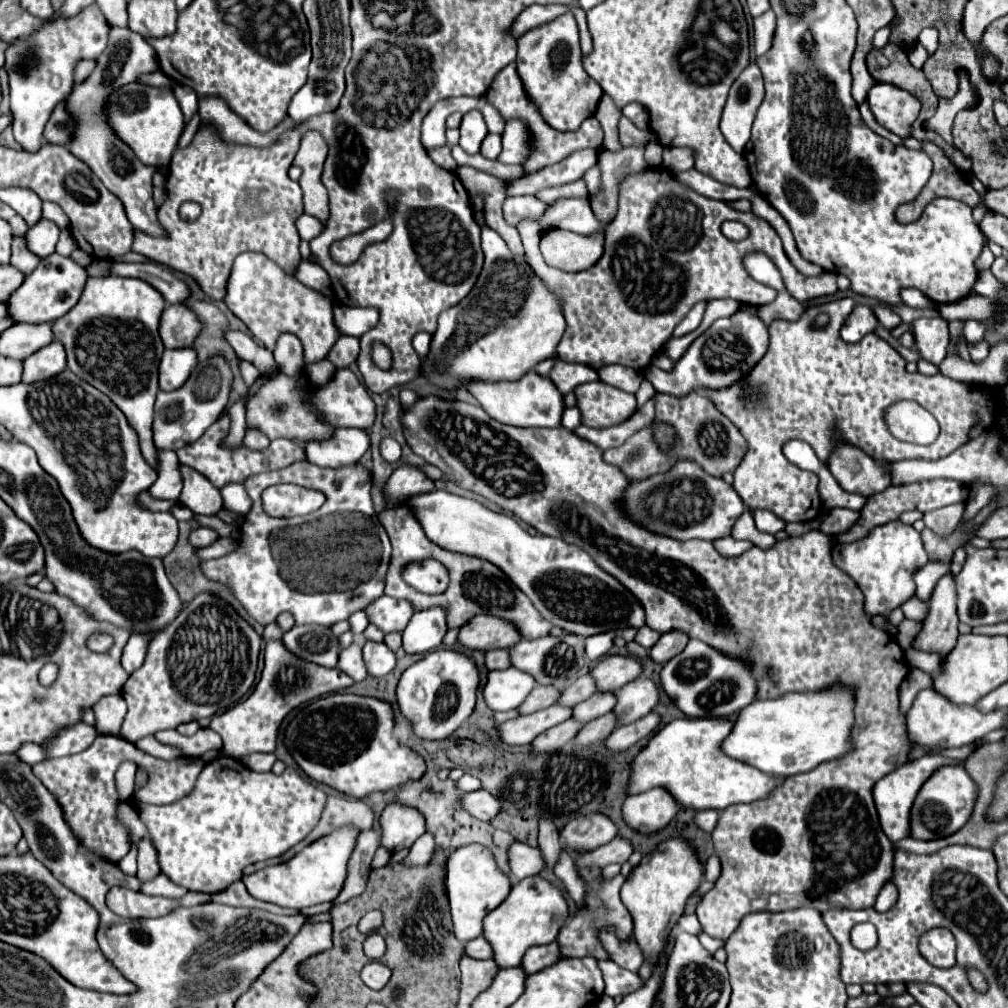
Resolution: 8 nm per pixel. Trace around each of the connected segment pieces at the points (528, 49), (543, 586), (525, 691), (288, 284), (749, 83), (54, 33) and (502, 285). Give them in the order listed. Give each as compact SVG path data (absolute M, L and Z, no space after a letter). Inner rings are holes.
M565 13L539 25L517 39L517 71L529 99L539 107L543 119L559 131L575 131L597 109L603 89L585 75L581 65L579 29L573 13Z
M439 489L409 497L403 505L413 511L433 543L447 551L479 557L497 565L549 623L567 633L587 637L603 631L623 631L627 627L639 629L645 625L639 601L623 589L617 579L599 571L595 561L579 547L571 547L547 535L529 535L513 517Z
M509 667L505 671L491 671L483 689L485 701L493 711L509 711L519 707L535 687L533 675Z
M241 253L231 269L227 283L227 307L249 327L249 331L265 343L269 351L275 349L279 335L293 333L305 349L305 363L315 363L327 357L335 341L341 337L333 321L333 303L321 293L305 287L295 277L287 277L281 267L271 263L263 253Z
M751 63L731 85L723 117L721 133L735 151L743 151L751 135L751 123L764 99L764 81L757 63Z
M95 3L87 7L87 11L81 11L79 15L71 19L55 19L55 23L45 23L43 31L37 31L35 35L29 35L27 39L15 41L11 45L11 51L7 51L5 69L9 73L9 87L11 87L11 113L13 113L13 135L17 143L27 153L35 153L45 145L43 139L43 127L55 109L57 103L65 101L71 93L75 79L73 79L73 67L81 59L97 59L103 53L103 47L107 47L107 35L109 35L109 23L103 19L99 7Z
M483 227L481 231L481 247L485 253L485 265L479 273L479 279L471 293L461 303L445 309L439 315L439 327L431 341L431 353L427 359L423 359L421 367L421 375L425 379L447 389L461 387L469 379L485 381L519 379L527 371L531 371L537 363L555 355L555 347L565 331L565 317L559 297L533 273L525 257L513 255L507 243L499 237L499 233L489 227Z

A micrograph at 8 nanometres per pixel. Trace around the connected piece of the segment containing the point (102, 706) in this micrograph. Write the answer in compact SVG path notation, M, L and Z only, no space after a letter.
M109 695L103 697L95 707L95 717L97 717L97 731L103 735L119 735L119 727L125 719L127 705L121 695Z

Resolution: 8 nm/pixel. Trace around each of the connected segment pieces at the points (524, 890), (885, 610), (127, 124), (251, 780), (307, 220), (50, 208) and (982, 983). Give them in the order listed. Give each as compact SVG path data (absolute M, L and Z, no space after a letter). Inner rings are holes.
M535 875L513 885L507 899L483 919L483 935L495 951L499 969L521 965L523 953L531 945L547 945L557 939L559 929L569 917L569 907L563 891L551 881Z
M901 521L875 527L867 537L853 543L835 543L833 561L841 571L851 575L865 595L865 611L869 615L889 615L915 595L913 573L929 559L921 543L921 535Z
M129 83L121 89L115 89L107 103L107 115L111 127L115 127L115 133L135 151L141 163L157 167L159 171L169 165L185 127L183 111L169 87L147 87L145 83Z
M219 757L203 767L197 777L197 783L191 791L191 801L175 801L171 805L141 805L137 811L145 821L153 843L159 851L161 871L177 885L187 887L189 891L217 893L229 887L233 881L239 881L243 867L265 861L269 857L279 857L289 851L293 845L303 841L311 829L317 825L327 791L313 783L309 777L303 779L301 771L287 767L281 775L257 773L241 765L237 759Z
M303 213L295 225L297 225L297 233L303 241L311 241L323 231L323 225L317 219L311 219L307 213Z
M43 201L43 217L57 223L61 229L69 229L69 219L67 219L67 215L63 213L63 209L57 203Z
M967 969L967 979L969 979L969 983L971 983L971 987L975 989L975 991L979 991L979 993L985 993L987 991L987 979L985 979L985 975L983 973L979 973L977 969Z

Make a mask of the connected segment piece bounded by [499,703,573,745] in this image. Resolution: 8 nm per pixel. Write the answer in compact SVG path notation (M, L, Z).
M555 703L543 711L537 711L531 715L521 715L517 719L511 719L511 721L499 725L499 733L507 745L529 745L531 739L535 739L537 735L545 733L547 729L555 727L557 723L567 721L571 717L571 713L573 713L571 707Z

